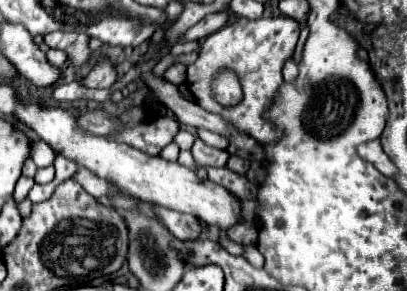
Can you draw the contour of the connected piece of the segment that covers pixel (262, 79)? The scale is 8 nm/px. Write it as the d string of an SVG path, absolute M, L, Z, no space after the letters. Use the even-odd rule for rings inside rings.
M238 18L236 22L220 28L220 32L214 32L204 40L204 44L200 46L198 60L188 66L186 86L192 92L200 108L222 116L230 126L234 126L242 134L252 136L256 142L270 144L278 140L278 132L274 132L274 128L270 128L270 124L262 120L262 112L266 110L266 104L270 104L278 86L284 82L282 64L286 58L292 56L296 42L298 42L298 22L296 20L290 20L290 18L240 20ZM224 66L232 68L238 74L242 92L244 92L244 98L232 108L222 108L220 104L216 104L210 92L210 82L212 82L214 72Z

